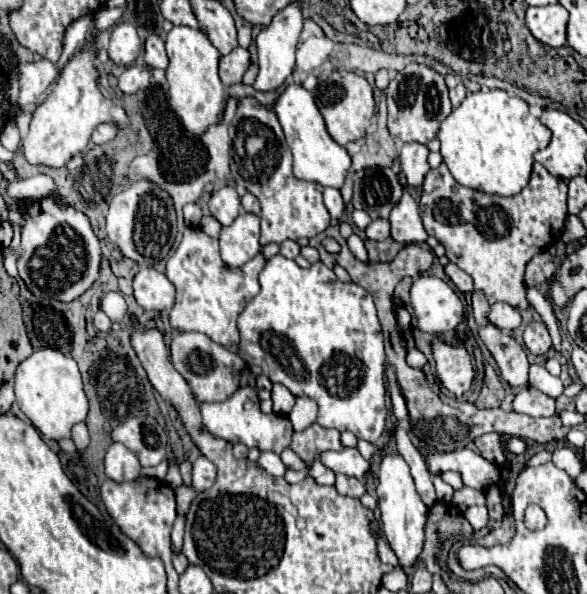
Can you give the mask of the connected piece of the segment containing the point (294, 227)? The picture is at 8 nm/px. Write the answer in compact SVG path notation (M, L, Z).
M245 98L241 100L235 120L231 124L231 174L233 178L243 184L253 196L259 198L261 202L261 246L265 244L281 244L285 240L297 240L297 238L313 238L315 234L323 232L329 226L329 212L323 206L323 186L315 182L303 182L297 180L291 172L291 152L285 142L281 124L275 116L275 112L269 112L267 108L259 106L255 100Z

